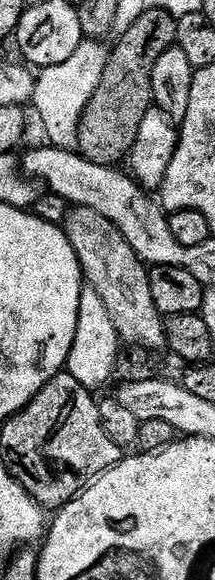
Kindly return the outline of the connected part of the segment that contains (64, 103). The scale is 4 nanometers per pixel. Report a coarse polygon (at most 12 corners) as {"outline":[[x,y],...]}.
{"outline":[[85,38],[38,73],[33,107],[50,147],[78,145],[109,48]]}

